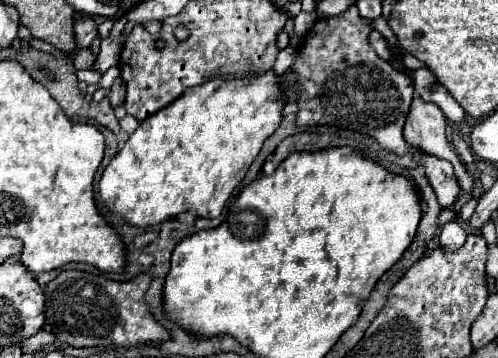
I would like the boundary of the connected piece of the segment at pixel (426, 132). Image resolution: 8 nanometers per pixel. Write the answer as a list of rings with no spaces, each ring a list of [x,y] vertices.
[[[415,97],[407,115],[407,123],[405,123],[405,141],[415,147],[421,149],[429,155],[437,155],[441,159],[447,159],[453,163],[457,179],[461,183],[461,189],[471,193],[471,185],[473,185],[473,177],[467,173],[465,165],[459,161],[457,153],[451,149],[449,141],[447,141],[447,123],[445,123],[445,115],[441,113],[441,109],[435,103],[427,103],[421,97]]]

